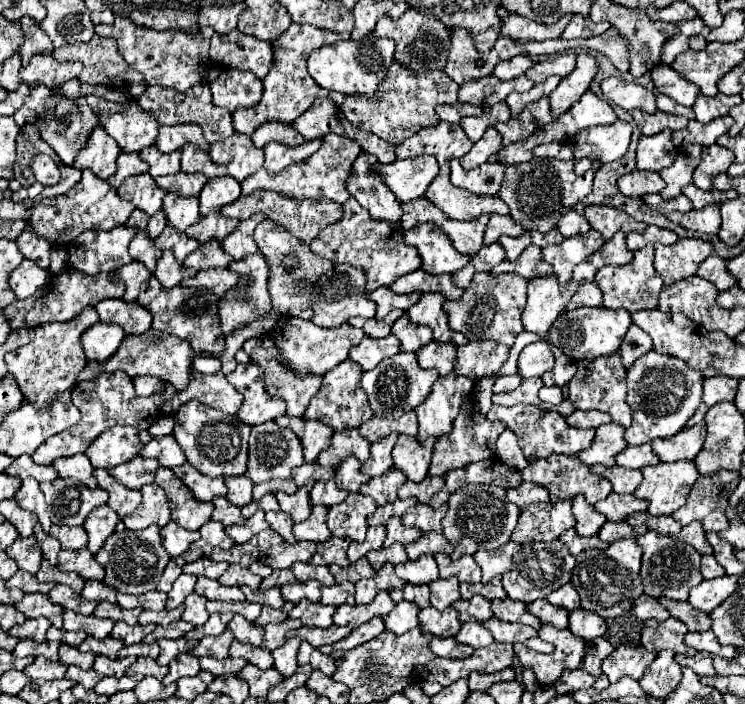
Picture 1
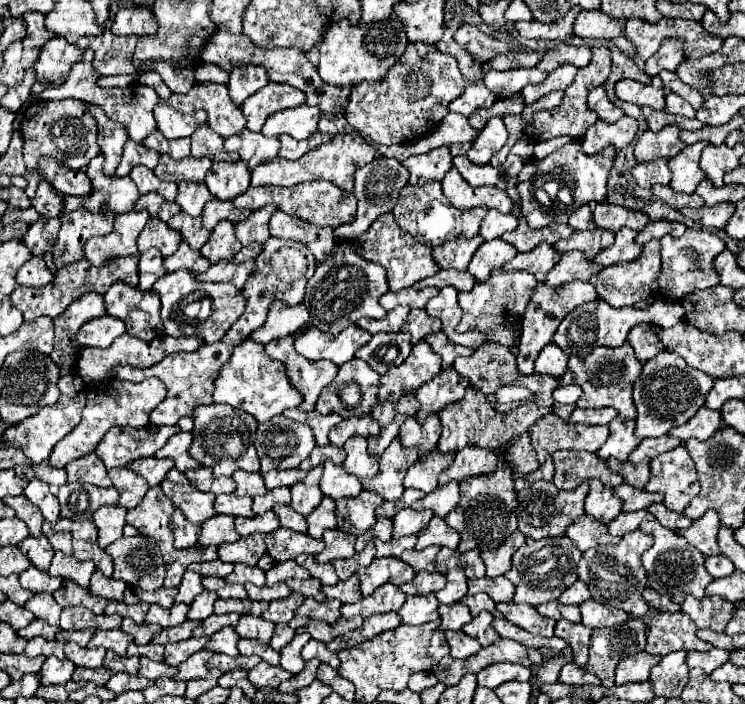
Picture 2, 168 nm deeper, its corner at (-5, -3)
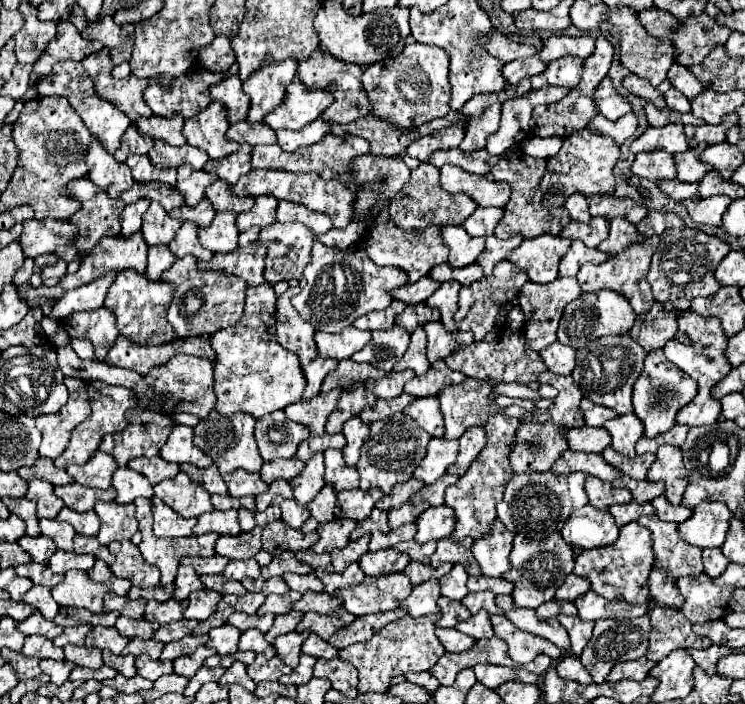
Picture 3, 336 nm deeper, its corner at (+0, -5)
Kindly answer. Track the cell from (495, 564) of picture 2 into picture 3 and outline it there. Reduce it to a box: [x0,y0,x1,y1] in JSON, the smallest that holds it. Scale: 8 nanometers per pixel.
[472,519,514,577]

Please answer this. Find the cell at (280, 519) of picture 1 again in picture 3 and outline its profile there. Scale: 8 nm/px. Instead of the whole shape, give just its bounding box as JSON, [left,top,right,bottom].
[274,497,308,529]

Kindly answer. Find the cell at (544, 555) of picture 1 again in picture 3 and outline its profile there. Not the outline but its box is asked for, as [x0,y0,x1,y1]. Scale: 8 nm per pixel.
[502,533,574,609]

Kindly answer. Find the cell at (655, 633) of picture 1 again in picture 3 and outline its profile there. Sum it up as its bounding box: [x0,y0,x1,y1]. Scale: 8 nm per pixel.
[646,605,710,661]

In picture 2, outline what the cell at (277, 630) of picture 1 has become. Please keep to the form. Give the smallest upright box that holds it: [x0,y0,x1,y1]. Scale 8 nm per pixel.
[269,621,297,651]

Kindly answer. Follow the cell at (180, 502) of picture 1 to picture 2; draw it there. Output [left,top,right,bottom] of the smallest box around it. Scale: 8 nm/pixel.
[161,469,215,525]

